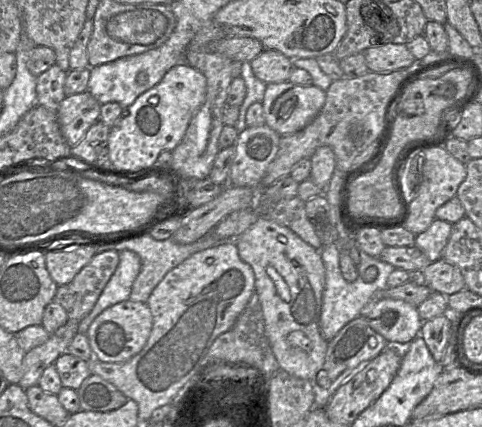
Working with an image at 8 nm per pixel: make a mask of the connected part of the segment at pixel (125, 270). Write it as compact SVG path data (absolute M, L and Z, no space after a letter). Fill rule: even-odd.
M131 250L117 252L119 264L91 312L79 321L79 333L86 334L94 319L105 309L129 300L133 283L141 270L141 258Z

